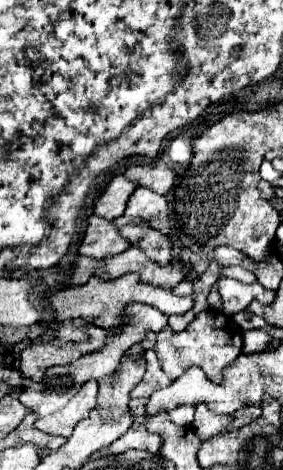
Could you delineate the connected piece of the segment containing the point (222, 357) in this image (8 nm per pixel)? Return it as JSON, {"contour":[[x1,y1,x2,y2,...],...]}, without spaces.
{"contour":[[203,310,183,332,171,332,169,326,163,328,157,334,157,344,153,350,157,358,161,360,163,372,169,378,179,378,185,368,195,364,203,368,206,376,211,378,212,382,220,384,223,380,221,370,241,354,241,348,243,348,243,336,241,332,231,332,231,318,223,316,217,310]]}

